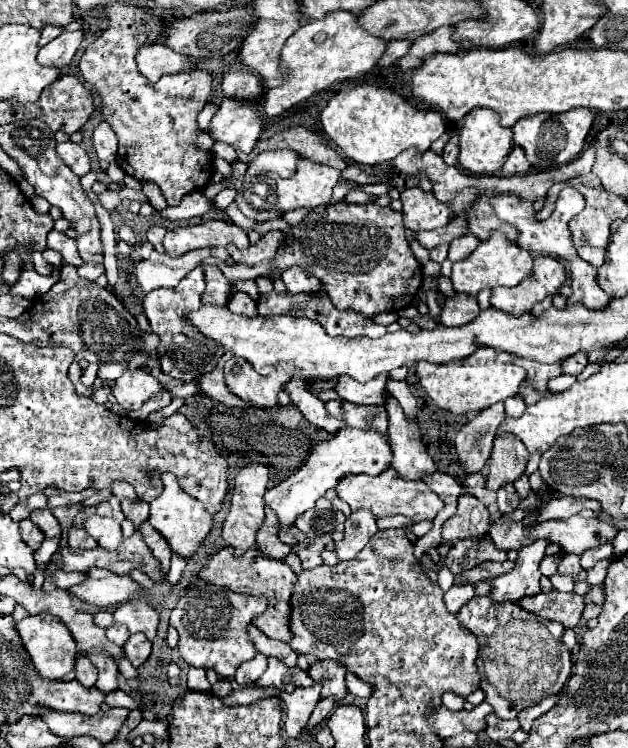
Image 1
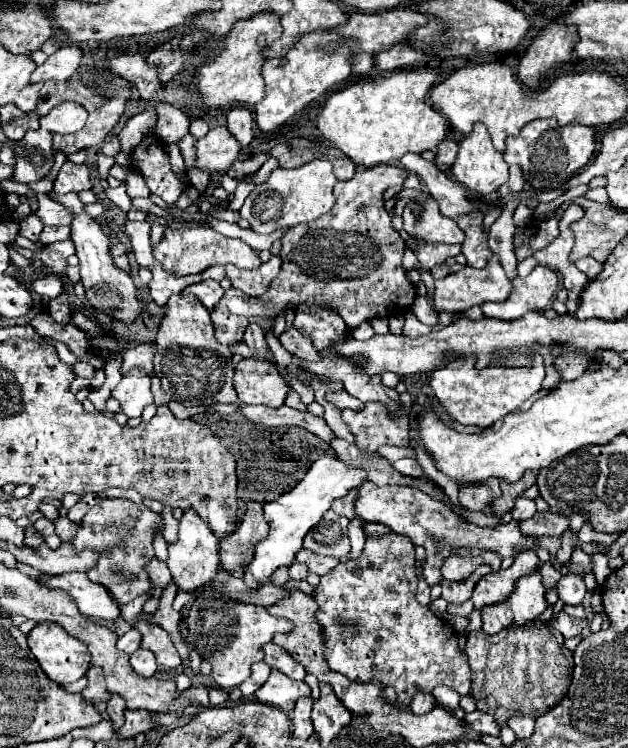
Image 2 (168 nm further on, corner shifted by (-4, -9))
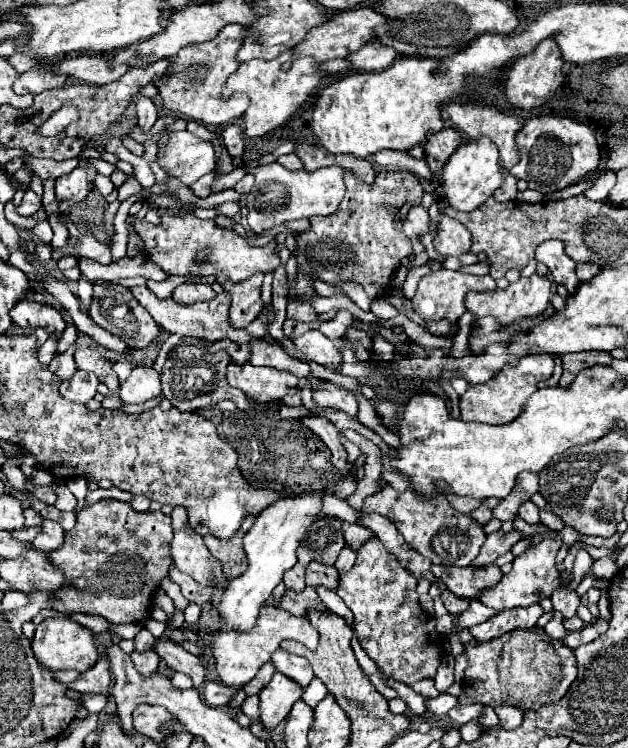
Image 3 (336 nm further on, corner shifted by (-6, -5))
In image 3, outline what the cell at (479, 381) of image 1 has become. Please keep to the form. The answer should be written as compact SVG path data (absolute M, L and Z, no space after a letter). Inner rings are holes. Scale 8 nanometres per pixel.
M527 355L517 365L509 365L501 369L491 381L483 385L469 385L467 393L461 397L461 407L459 407L461 419L489 423L489 425L511 423L521 415L527 397L537 391L537 383L547 381L551 377L553 367L555 367L553 355Z

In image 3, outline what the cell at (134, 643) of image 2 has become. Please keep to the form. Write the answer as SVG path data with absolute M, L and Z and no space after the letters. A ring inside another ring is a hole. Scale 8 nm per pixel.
M141 629L135 637L135 649L137 651L147 651L147 649L153 649L153 645L155 645L155 637L147 629Z

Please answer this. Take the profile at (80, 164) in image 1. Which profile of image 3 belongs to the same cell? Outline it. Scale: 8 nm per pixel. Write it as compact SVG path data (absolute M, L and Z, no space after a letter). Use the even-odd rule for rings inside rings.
M75 169L69 175L63 175L55 183L55 195L57 203L69 201L71 205L79 205L89 193L89 181L87 181L87 171L85 169Z

